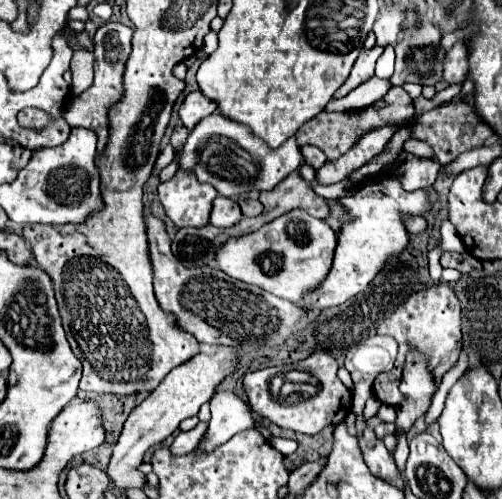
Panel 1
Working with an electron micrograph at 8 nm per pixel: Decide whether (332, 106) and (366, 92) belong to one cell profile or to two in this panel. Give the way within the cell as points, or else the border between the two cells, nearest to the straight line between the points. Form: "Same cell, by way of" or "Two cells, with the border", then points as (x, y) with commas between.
Same cell, by way of (349, 102)

